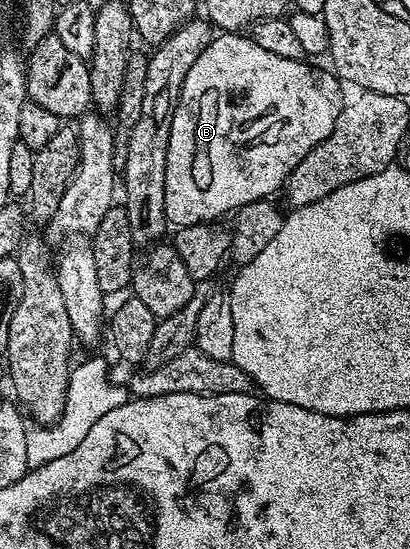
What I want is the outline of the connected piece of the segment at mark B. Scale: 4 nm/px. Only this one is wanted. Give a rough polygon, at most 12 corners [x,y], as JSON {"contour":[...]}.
{"contour":[[221,32],[167,140],[165,221],[284,187],[335,128],[332,69]]}

